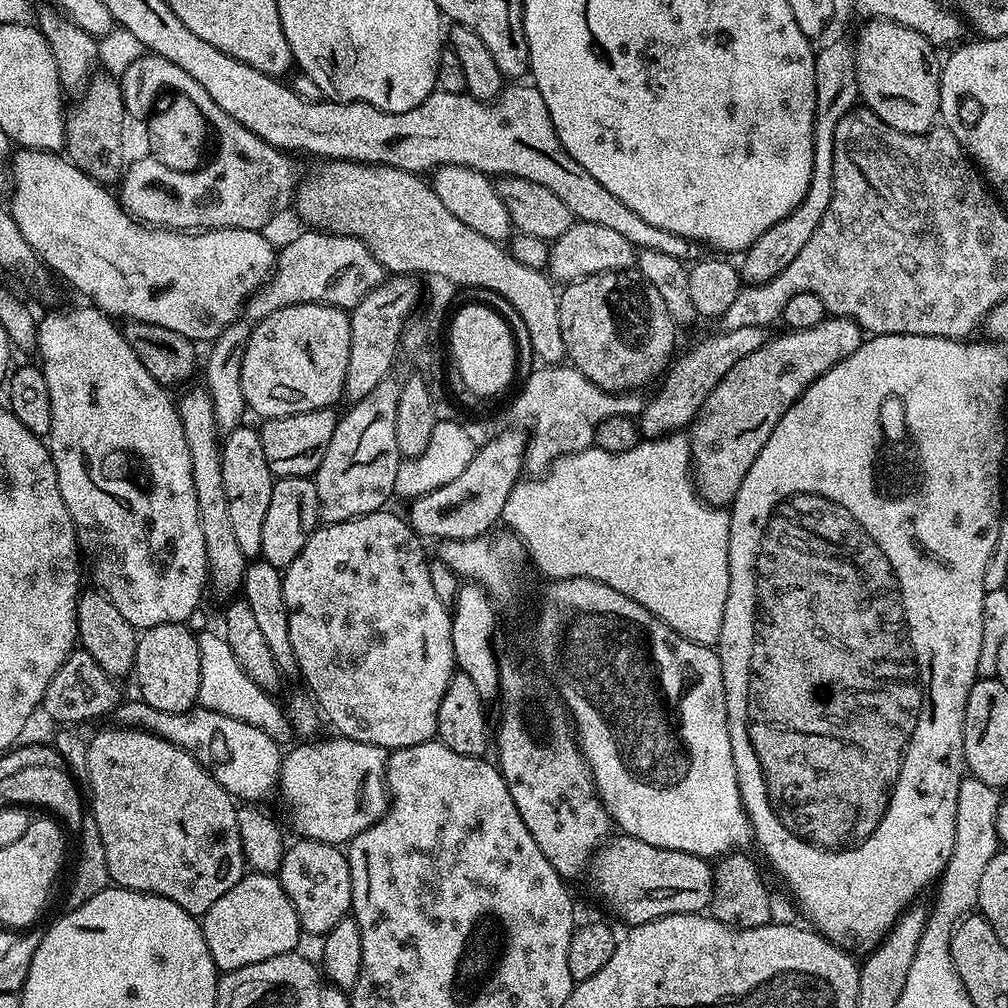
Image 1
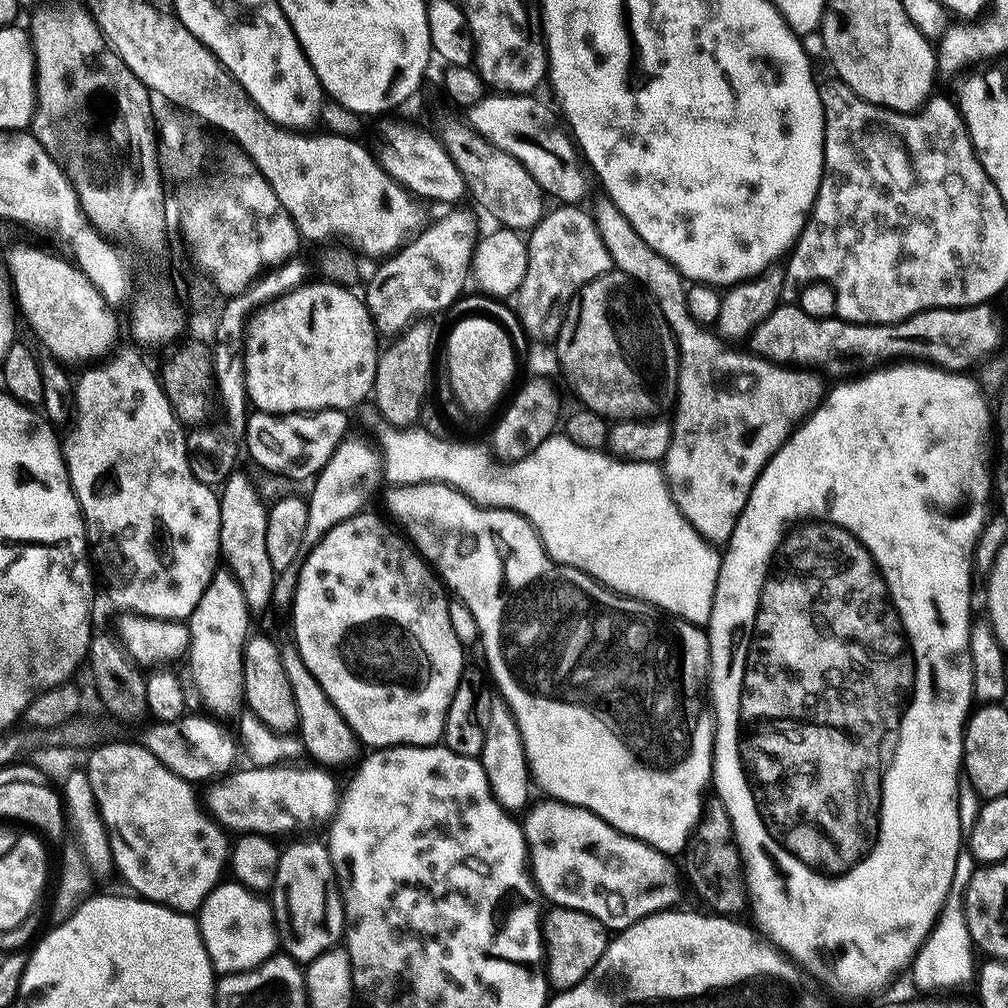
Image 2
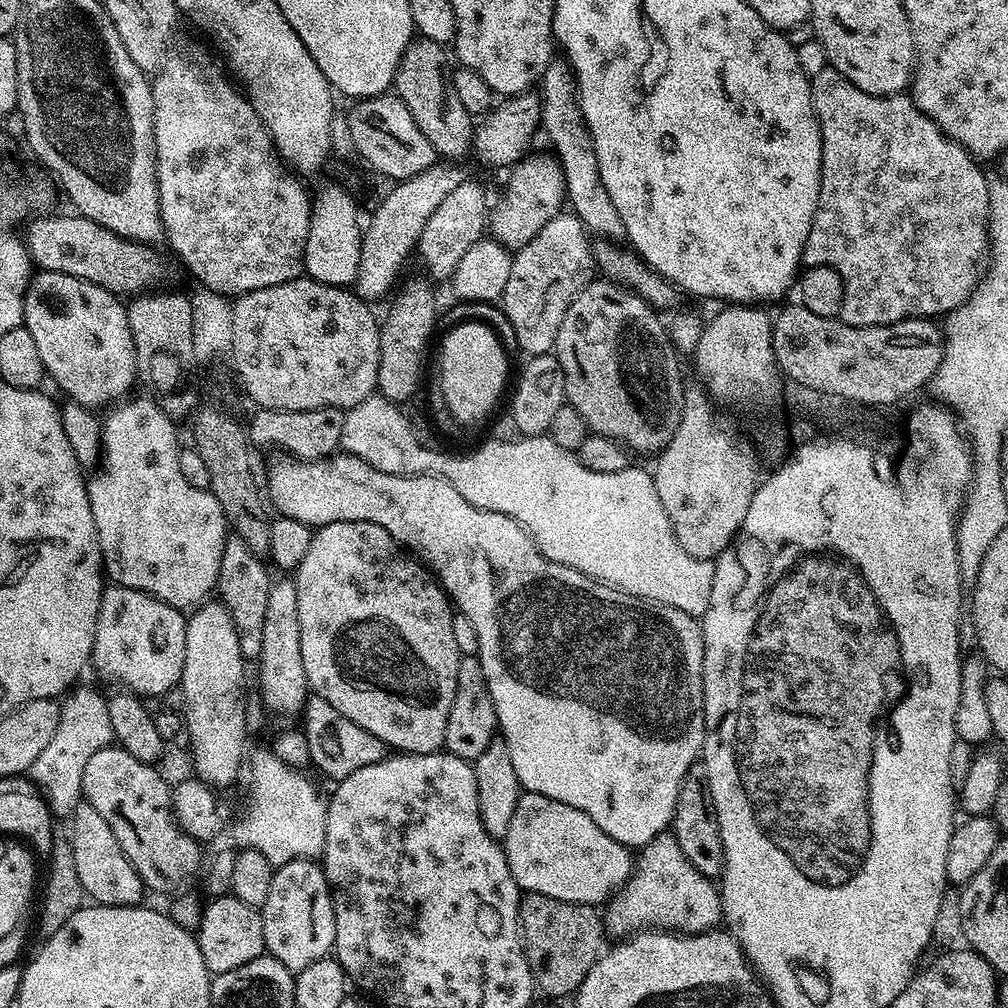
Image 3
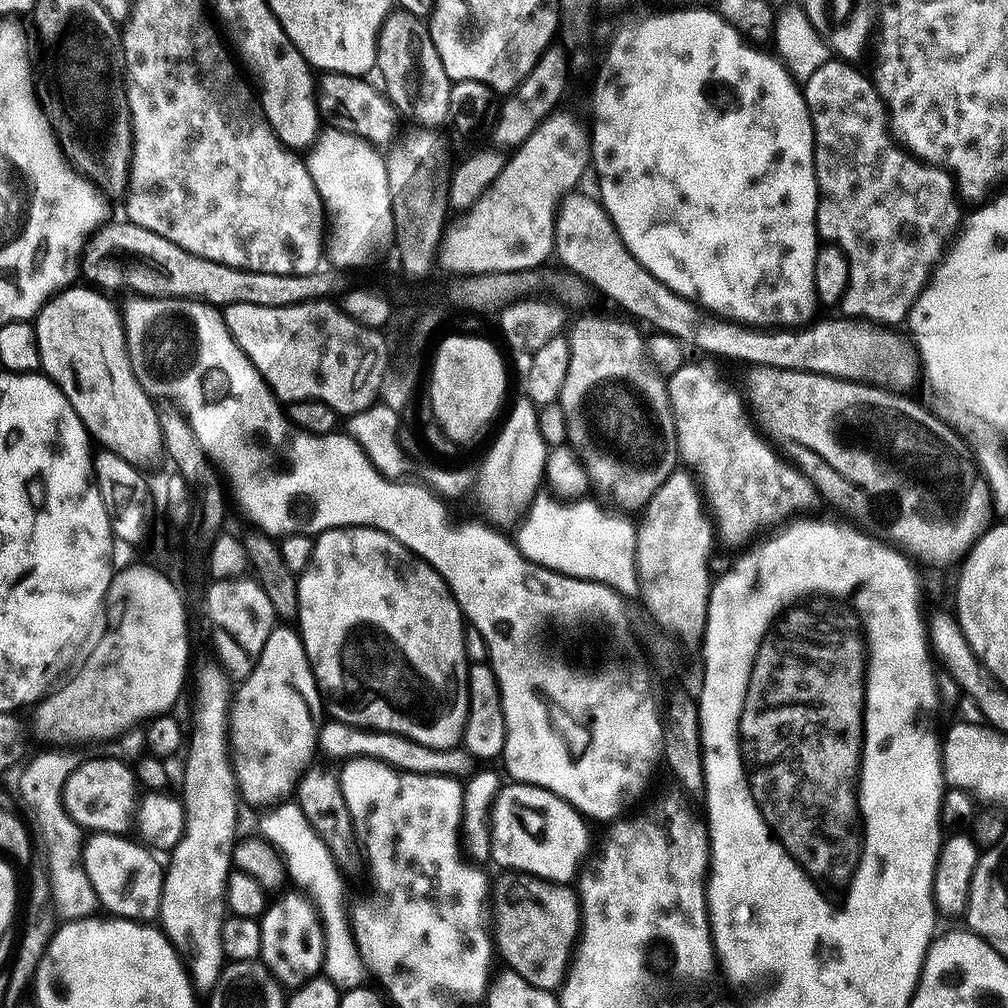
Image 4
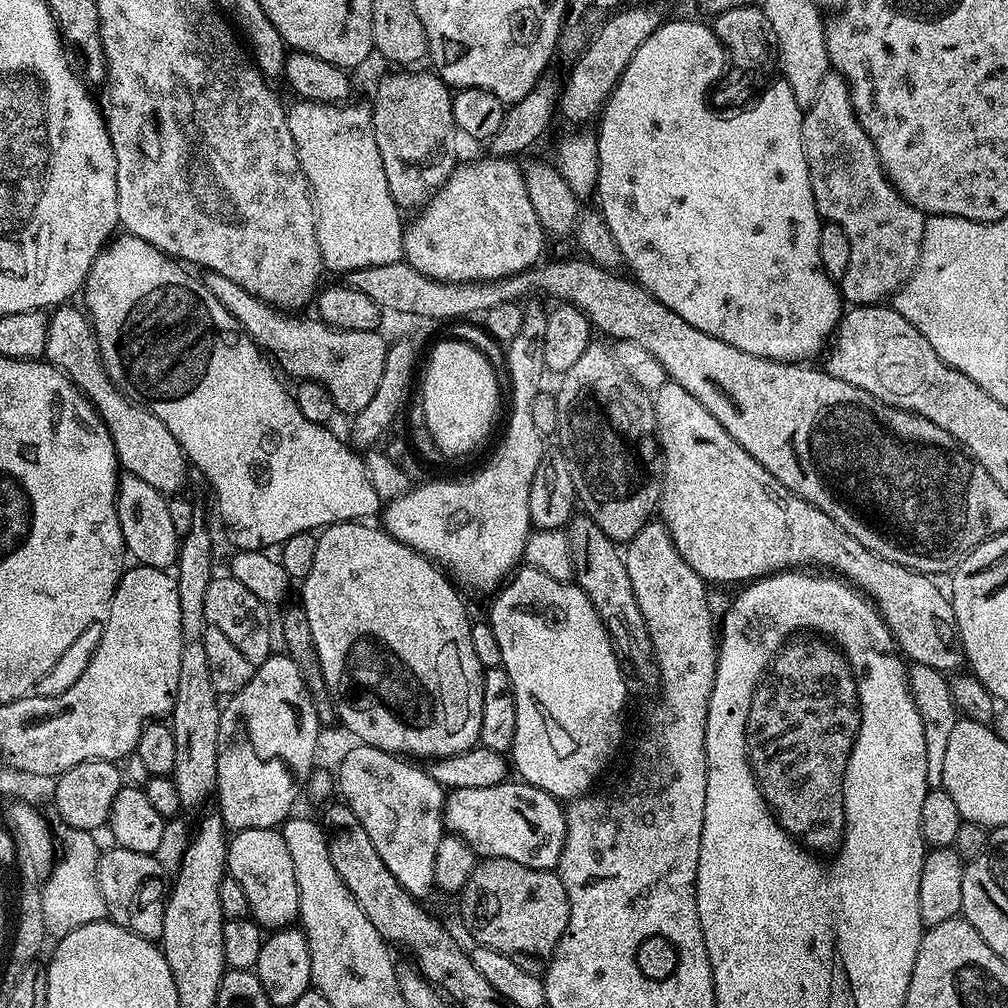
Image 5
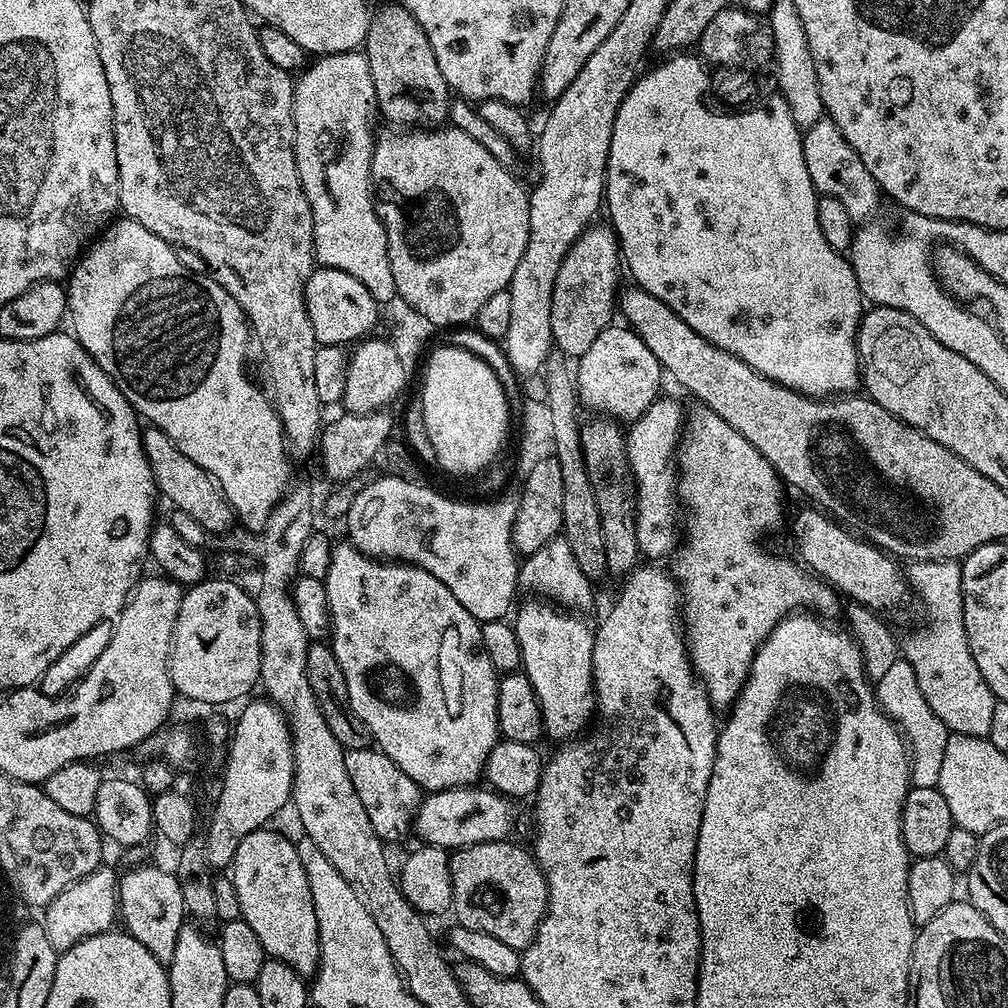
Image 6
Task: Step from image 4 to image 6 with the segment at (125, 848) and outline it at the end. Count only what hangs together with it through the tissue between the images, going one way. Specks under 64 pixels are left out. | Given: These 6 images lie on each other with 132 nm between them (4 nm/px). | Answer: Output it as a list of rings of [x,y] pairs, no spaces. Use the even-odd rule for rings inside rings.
[[[144,864],[141,868],[132,868],[118,880],[118,916],[124,919],[123,927],[129,936],[133,936],[158,962],[167,966],[174,958],[174,946],[178,943],[178,934],[186,927],[186,913],[182,902],[182,886],[178,886],[175,871],[155,868]]]

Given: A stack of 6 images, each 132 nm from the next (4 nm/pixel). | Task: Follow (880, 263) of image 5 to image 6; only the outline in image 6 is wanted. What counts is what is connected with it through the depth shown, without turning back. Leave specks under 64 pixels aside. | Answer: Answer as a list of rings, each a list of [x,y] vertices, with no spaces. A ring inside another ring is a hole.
[[[822,118],[814,122],[814,126],[806,129],[802,139],[806,170],[810,170],[812,185],[816,187],[817,193],[820,196],[838,198],[838,202],[846,206],[846,214],[850,214],[853,222],[864,222],[875,217],[872,215],[875,214],[880,200],[882,201],[880,187],[874,182],[870,170],[862,166],[862,158],[858,158],[854,146],[846,142],[842,130],[838,130],[838,126],[834,126],[832,120]]]

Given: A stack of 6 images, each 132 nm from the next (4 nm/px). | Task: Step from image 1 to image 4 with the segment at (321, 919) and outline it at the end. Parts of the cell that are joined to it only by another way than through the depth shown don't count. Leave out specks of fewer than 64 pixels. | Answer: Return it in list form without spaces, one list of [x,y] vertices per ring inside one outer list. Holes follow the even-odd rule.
[[[291,890],[273,899],[259,917],[262,946],[259,959],[285,989],[301,988],[307,980],[321,975],[324,967],[324,925],[315,904],[299,891]]]

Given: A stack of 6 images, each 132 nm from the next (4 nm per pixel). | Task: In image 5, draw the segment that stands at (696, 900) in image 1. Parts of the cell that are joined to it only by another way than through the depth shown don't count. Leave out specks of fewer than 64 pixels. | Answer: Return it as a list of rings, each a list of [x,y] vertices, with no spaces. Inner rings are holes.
[[[512,783],[478,790],[451,789],[444,797],[444,827],[471,845],[477,857],[510,858],[522,866],[555,869],[566,838],[565,809],[557,797],[533,784]]]

